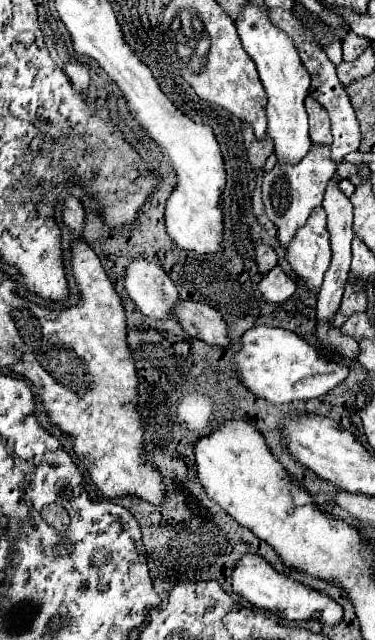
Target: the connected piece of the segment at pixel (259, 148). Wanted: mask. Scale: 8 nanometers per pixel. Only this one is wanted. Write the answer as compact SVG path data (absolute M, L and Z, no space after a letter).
M245 124L243 126L243 142L245 142L245 148L247 148L247 154L249 154L249 162L255 170L261 170L265 166L265 160L267 156L273 152L273 140L269 134L265 134L263 140L257 140L255 134L253 134L253 128L251 124Z

